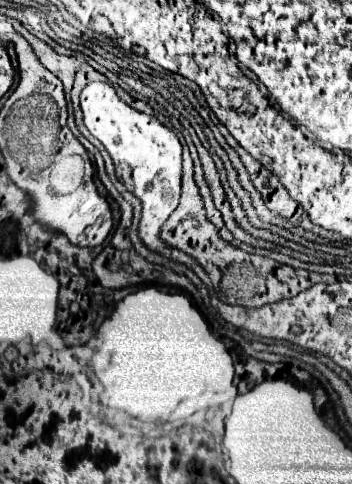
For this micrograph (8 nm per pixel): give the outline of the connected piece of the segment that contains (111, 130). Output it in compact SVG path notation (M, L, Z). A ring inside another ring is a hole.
M90 83L84 87L80 107L84 125L110 153L116 177L142 201L140 223L160 223L164 215L170 217L182 193L182 145L178 137L152 115L128 107L108 83Z

